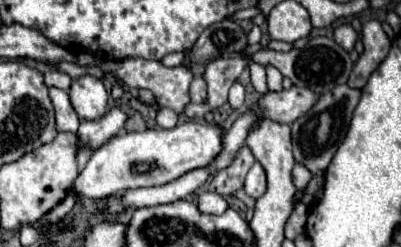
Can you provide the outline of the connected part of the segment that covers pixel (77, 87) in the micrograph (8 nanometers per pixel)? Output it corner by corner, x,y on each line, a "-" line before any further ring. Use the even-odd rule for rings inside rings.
82,75
72,81
70,87
70,99
80,119
100,119
106,113
108,93
100,79
92,75

